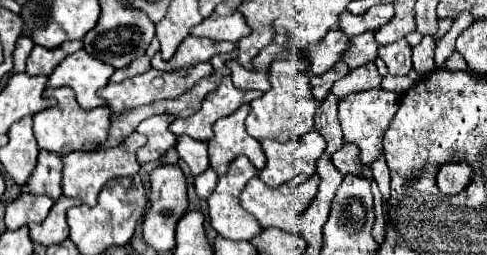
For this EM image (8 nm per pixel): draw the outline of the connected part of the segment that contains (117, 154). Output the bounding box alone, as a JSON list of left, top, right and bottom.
[63,133,147,205]

